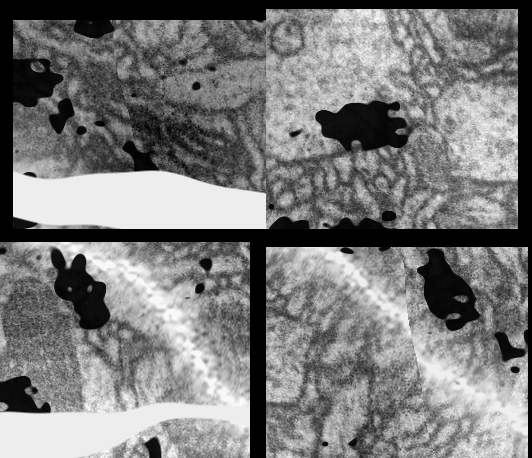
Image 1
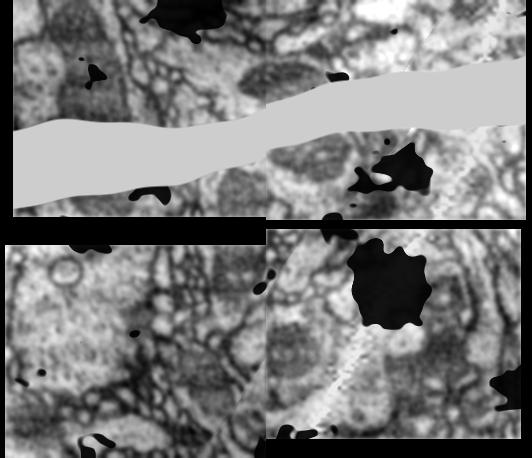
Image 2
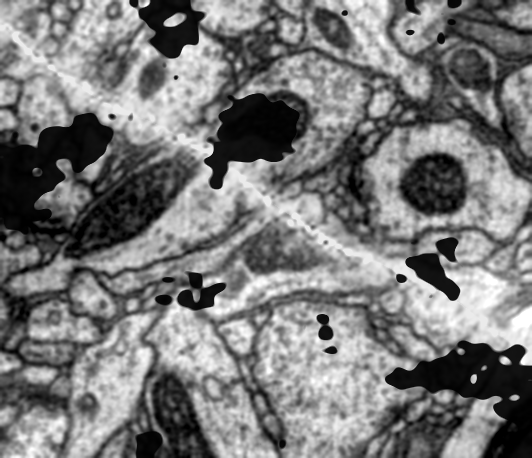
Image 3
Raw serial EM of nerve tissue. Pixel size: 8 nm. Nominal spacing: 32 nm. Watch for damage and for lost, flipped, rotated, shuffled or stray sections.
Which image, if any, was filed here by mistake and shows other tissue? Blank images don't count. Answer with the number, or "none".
3

